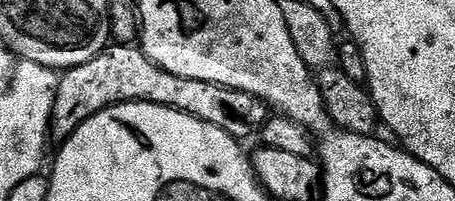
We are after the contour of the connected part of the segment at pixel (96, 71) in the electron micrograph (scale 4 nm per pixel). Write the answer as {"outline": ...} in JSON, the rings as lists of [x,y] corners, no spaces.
{"outline":[[[112,43],[101,51],[101,55],[89,59],[89,63],[81,63],[60,76],[57,99],[53,103],[50,140],[65,142],[74,135],[77,127],[81,127],[81,123],[93,119],[93,115],[130,101],[148,101],[193,115],[193,119],[213,123],[213,127],[221,127],[221,131],[236,139],[251,137],[254,133],[256,136],[269,118],[269,106],[257,95],[249,95],[249,91],[178,77],[157,67],[157,63],[144,55],[138,44]]]}

